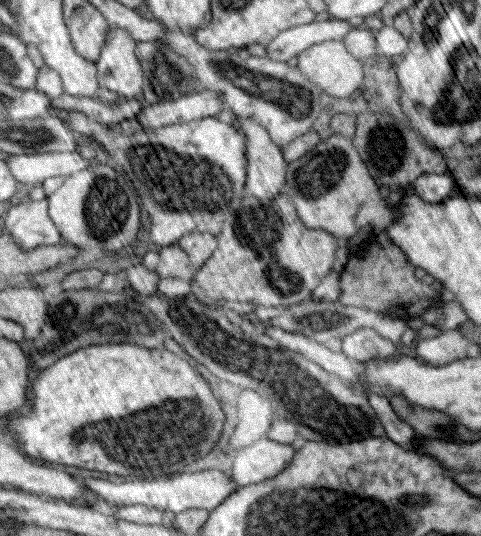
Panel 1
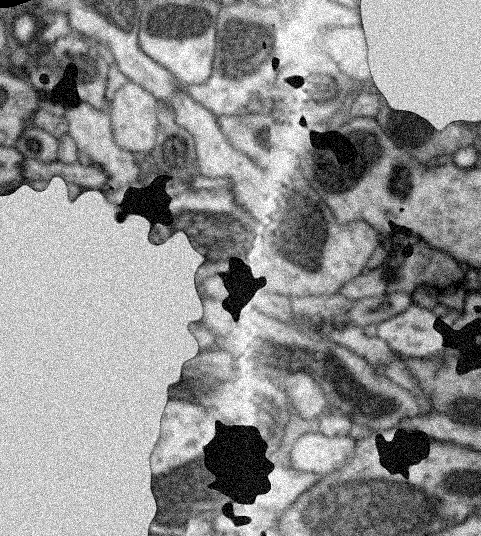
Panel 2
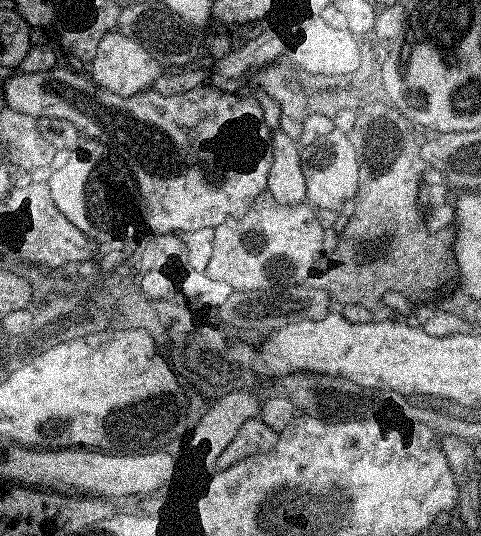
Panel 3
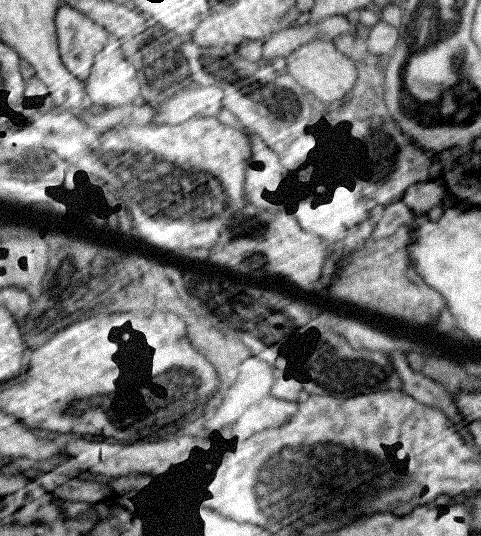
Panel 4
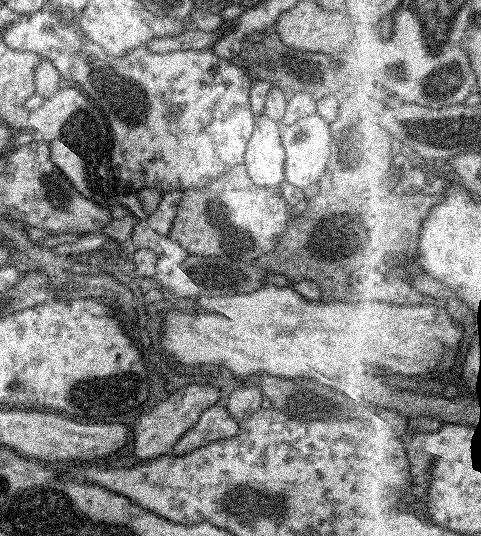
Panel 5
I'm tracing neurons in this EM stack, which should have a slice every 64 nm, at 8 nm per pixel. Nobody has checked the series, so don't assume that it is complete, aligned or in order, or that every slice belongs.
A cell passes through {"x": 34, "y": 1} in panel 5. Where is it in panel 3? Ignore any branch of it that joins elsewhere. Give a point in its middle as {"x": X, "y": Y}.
{"x": 41, "y": 59}

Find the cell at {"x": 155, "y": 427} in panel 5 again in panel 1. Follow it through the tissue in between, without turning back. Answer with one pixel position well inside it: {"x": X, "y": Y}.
{"x": 255, "y": 414}

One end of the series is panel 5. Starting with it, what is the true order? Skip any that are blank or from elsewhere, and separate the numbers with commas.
5, 3, 4, 1, 2

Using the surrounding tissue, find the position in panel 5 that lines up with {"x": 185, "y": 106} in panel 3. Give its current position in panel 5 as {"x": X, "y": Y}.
{"x": 169, "y": 66}

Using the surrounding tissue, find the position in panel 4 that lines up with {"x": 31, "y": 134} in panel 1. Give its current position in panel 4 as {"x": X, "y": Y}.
{"x": 19, "y": 158}

